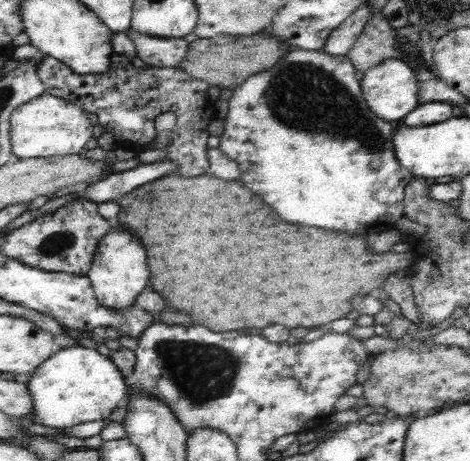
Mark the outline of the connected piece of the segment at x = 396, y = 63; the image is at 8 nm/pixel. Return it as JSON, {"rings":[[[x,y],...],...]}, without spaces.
{"rings":[[[391,57],[365,70],[360,83],[368,107],[383,120],[402,120],[419,105],[419,81],[413,66],[404,58]]]}

